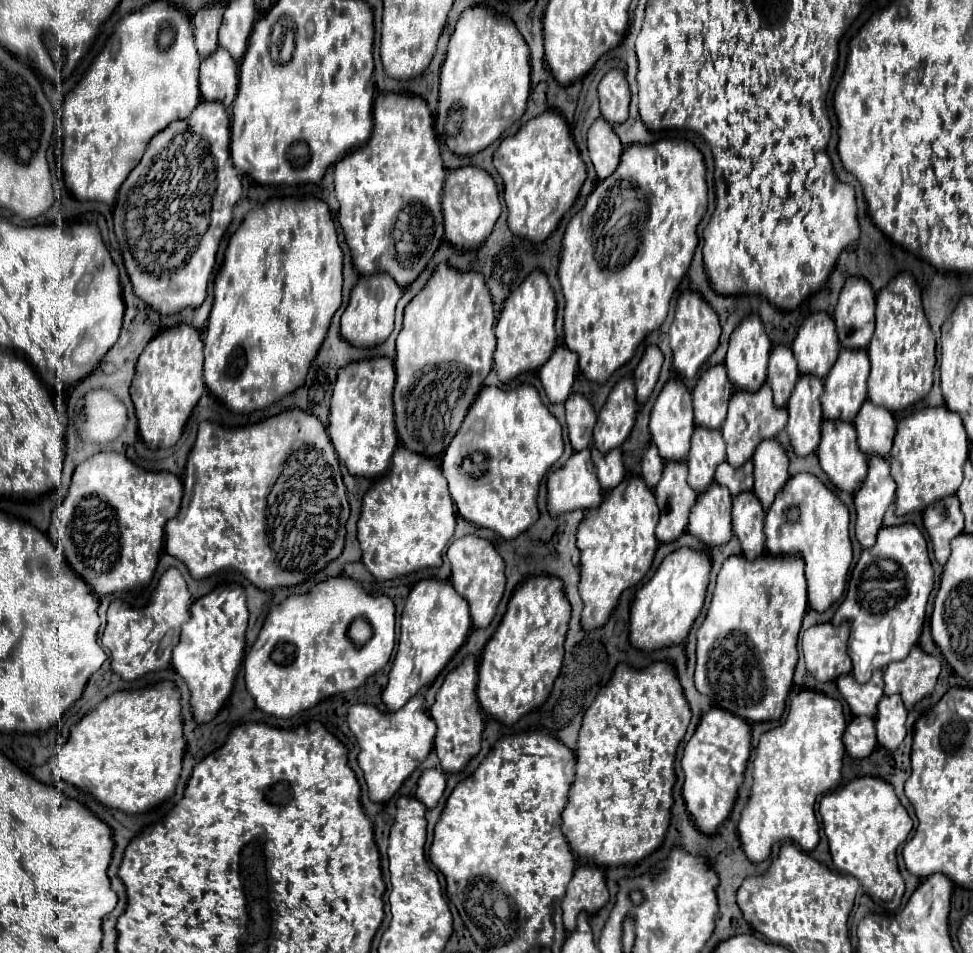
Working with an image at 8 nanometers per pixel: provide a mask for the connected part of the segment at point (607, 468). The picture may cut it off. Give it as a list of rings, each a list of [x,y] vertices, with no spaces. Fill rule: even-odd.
[[[591,446],[591,454],[593,454],[595,468],[597,468],[599,484],[603,486],[603,490],[609,492],[615,486],[619,486],[619,482],[625,478],[625,464],[621,458],[621,450],[615,448],[609,454],[601,454],[599,450]]]

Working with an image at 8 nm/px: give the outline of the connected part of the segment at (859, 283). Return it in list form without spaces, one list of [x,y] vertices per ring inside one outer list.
[[[849,278],[833,312],[843,348],[867,348],[875,332],[875,292],[863,278]]]

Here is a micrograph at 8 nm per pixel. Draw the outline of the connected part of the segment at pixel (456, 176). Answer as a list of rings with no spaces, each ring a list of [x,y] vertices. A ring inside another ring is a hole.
[[[475,166],[449,170],[443,192],[443,218],[445,218],[445,238],[453,246],[465,250],[479,248],[487,240],[487,234],[491,234],[499,214],[501,214],[499,192],[493,178],[485,170]]]

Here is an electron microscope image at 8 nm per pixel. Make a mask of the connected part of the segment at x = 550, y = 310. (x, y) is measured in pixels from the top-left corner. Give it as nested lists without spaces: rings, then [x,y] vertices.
[[[533,270],[517,290],[511,292],[499,314],[495,334],[497,350],[493,354],[493,368],[501,382],[511,382],[523,372],[543,366],[555,350],[555,296],[543,270]]]

